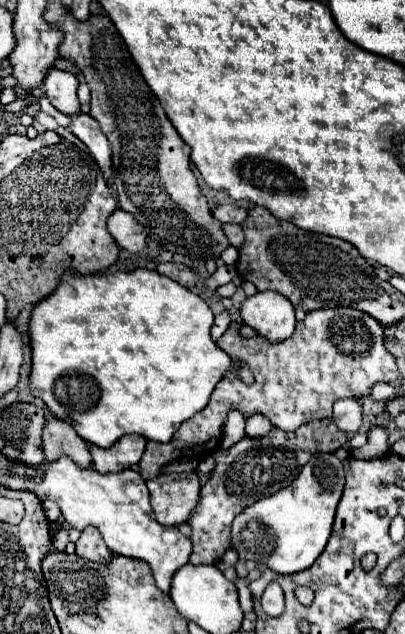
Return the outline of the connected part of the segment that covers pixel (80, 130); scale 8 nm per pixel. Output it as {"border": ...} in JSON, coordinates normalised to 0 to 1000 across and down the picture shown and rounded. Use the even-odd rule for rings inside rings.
{"border":[[[200,177],[185,186],[175,186],[170,205],[225,237],[235,256],[249,262],[249,268],[264,271],[259,284],[274,290],[274,233],[259,218],[259,211],[244,205],[244,196],[225,186],[220,177]]]}

